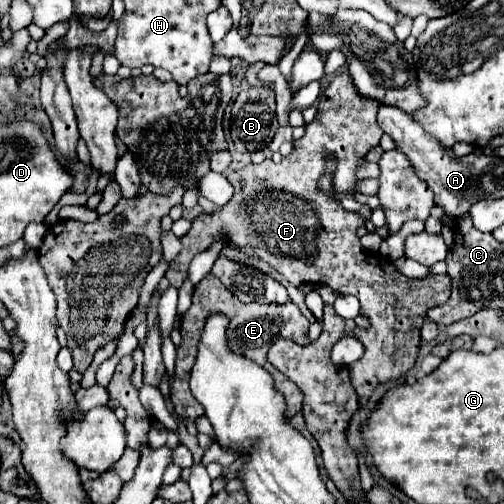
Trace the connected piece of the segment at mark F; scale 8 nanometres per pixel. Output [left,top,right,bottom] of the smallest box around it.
[165,69,451,403]

